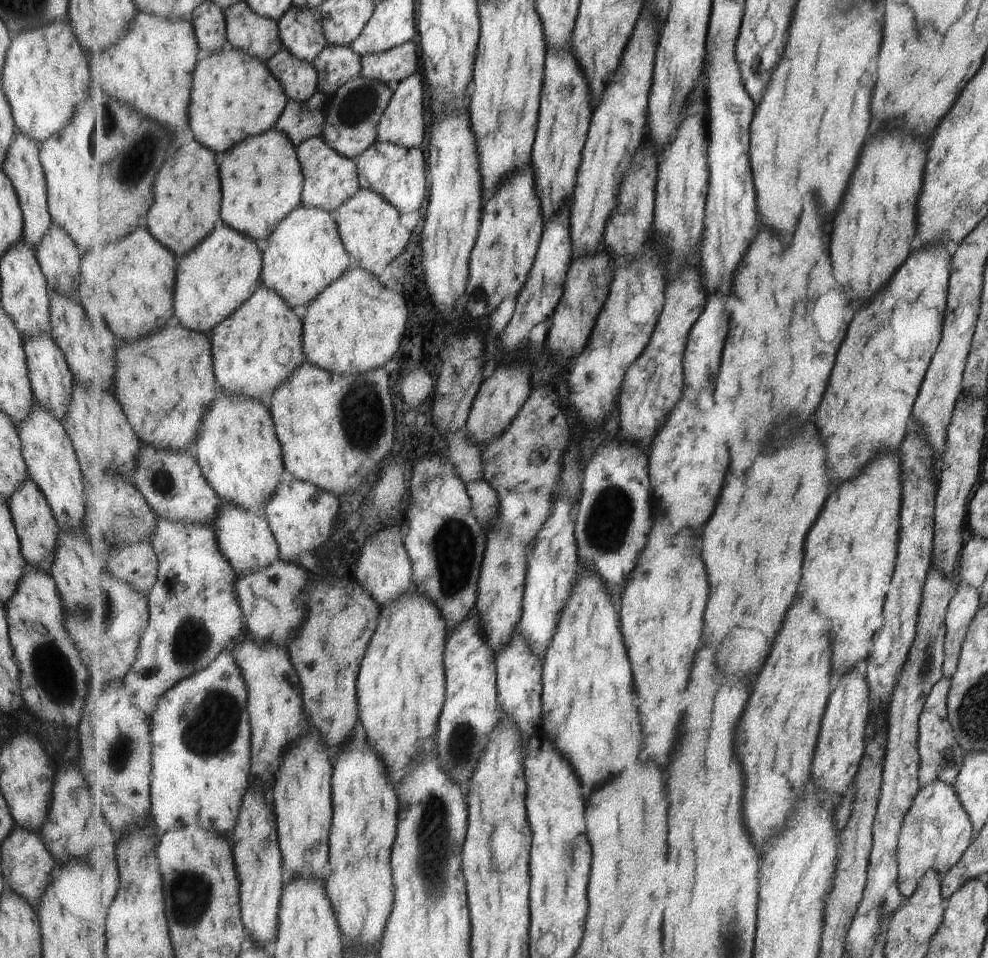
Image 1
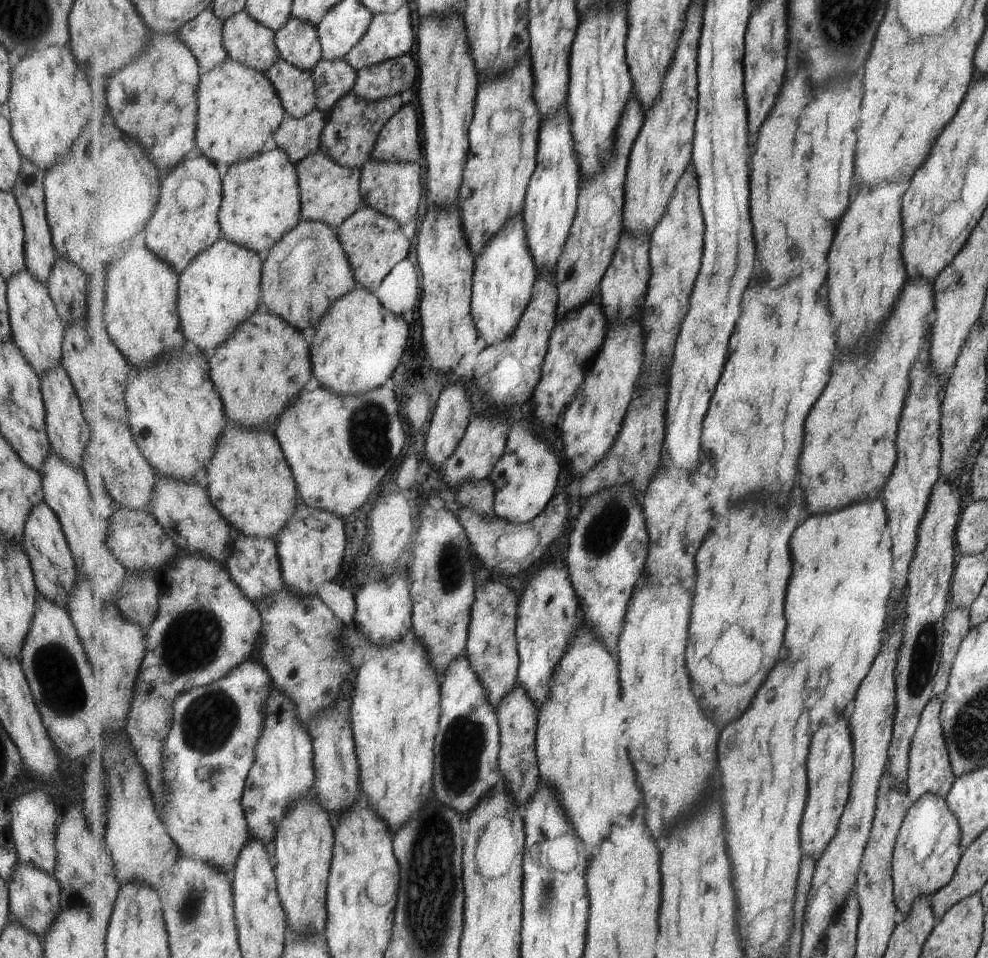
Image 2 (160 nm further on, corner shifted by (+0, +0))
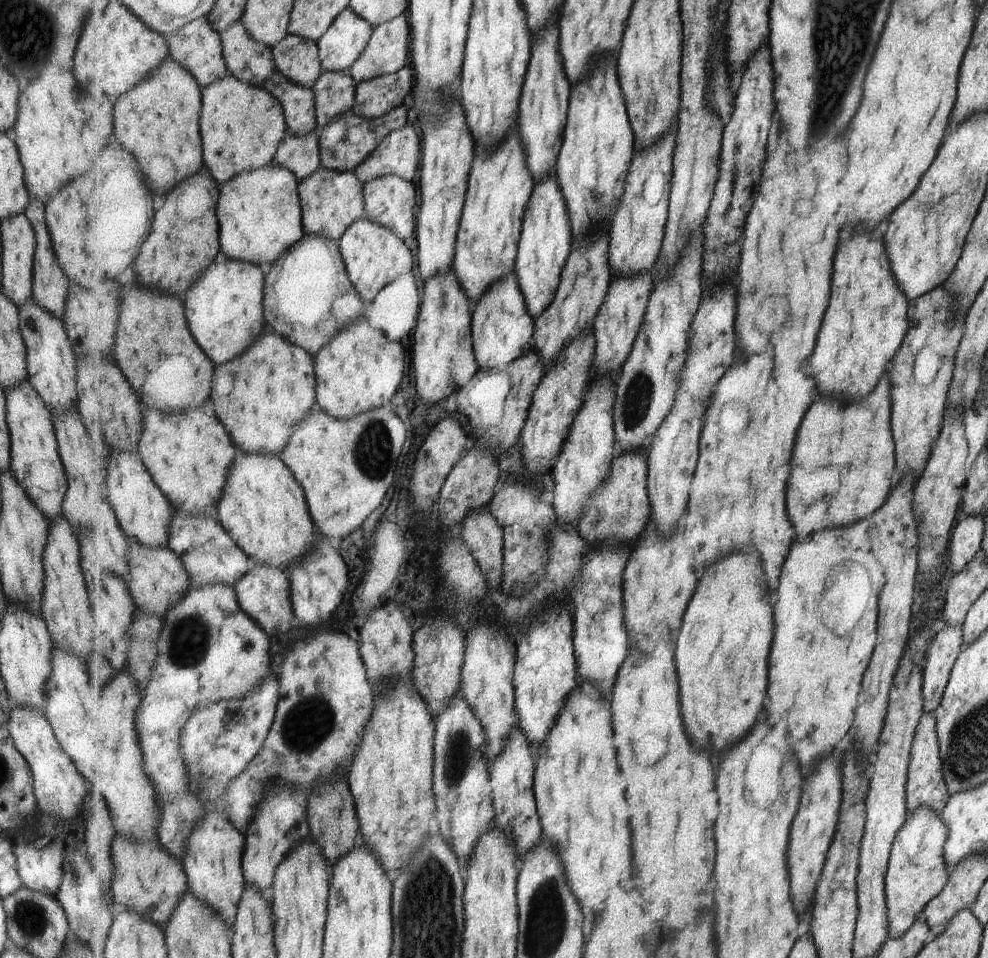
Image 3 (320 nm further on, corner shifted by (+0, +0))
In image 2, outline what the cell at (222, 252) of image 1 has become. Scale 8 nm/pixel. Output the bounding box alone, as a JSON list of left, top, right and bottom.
[179,240,265,352]

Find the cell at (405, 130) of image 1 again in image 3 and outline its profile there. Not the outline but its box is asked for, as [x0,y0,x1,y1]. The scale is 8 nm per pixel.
[354,124,421,185]

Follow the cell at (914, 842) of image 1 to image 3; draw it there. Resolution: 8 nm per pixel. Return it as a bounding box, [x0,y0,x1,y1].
[885,806,950,937]

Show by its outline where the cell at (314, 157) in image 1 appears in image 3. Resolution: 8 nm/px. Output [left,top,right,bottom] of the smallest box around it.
[298,167,366,241]

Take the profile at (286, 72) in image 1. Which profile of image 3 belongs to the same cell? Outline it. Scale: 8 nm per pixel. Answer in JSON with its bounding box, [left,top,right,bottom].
[263,71,318,136]

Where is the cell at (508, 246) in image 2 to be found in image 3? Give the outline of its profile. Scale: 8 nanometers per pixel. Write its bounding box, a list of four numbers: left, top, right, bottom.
[472,272,535,370]

